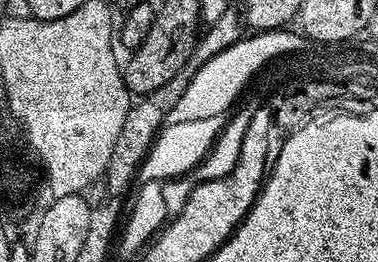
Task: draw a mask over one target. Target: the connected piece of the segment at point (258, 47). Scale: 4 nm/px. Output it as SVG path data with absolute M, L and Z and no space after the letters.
M274 31L255 33L252 36L252 39L244 37L229 49L217 53L203 66L201 73L197 73L193 77L193 81L189 81L189 89L185 89L185 93L177 101L177 105L168 113L167 123L201 121L201 117L213 117L232 110L233 104L236 102L234 99L238 97L239 90L250 81L254 71L261 70L274 57L275 50L279 47Z

